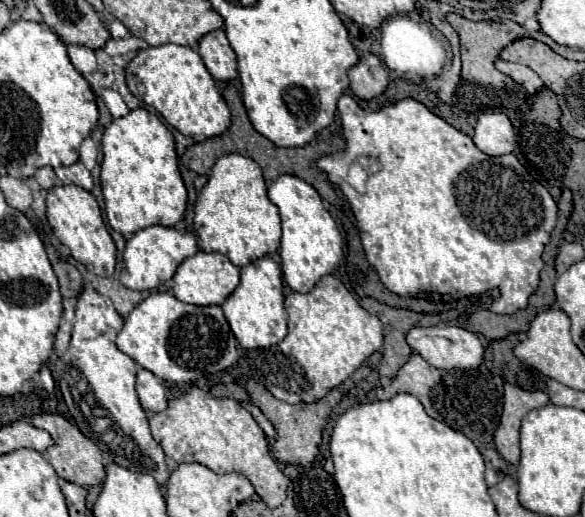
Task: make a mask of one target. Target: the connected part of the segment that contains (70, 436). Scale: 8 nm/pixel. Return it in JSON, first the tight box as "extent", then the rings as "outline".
{"extent":[31,413,105,487],"outline":[[[53,413],[35,415],[31,421],[33,421],[35,427],[45,429],[55,439],[55,447],[49,447],[43,455],[53,465],[55,473],[61,479],[77,483],[81,487],[93,487],[93,485],[101,485],[105,481],[105,463],[103,463],[101,451],[97,449],[97,445],[91,439],[81,435],[81,431],[75,425],[71,425],[65,417],[53,415]]]}

